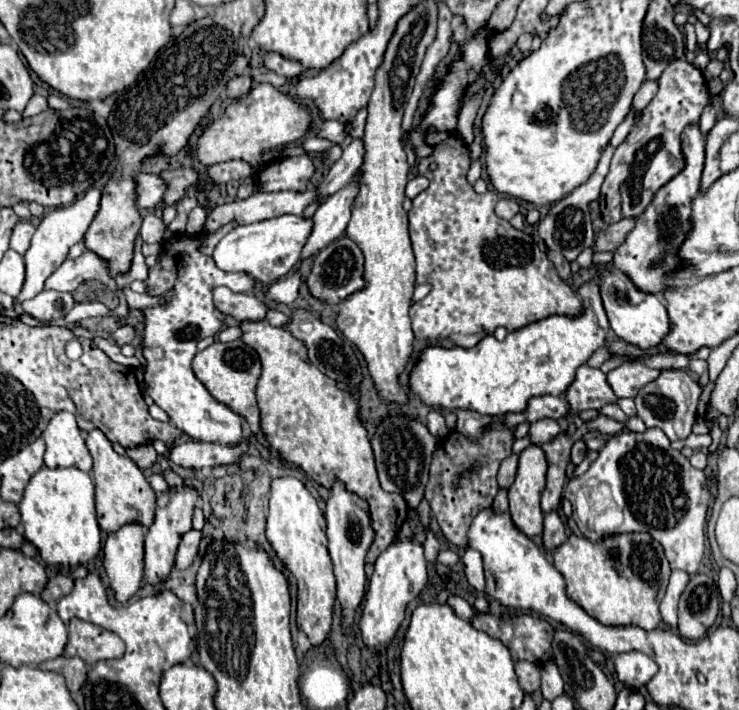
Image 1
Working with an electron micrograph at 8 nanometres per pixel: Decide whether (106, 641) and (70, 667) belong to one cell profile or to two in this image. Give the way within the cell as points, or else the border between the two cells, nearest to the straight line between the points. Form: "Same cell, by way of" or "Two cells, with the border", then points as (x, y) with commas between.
Two cells, with the border (62, 655), (66, 656), (67, 658), (74, 658), (74, 656), (80, 656), (80, 658), (84, 660), (84, 662), (87, 665), (90, 666)

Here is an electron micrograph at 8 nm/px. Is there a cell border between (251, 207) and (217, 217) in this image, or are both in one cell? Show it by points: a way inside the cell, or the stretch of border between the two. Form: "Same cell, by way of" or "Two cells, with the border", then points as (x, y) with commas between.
Same cell, by way of (229, 209)

